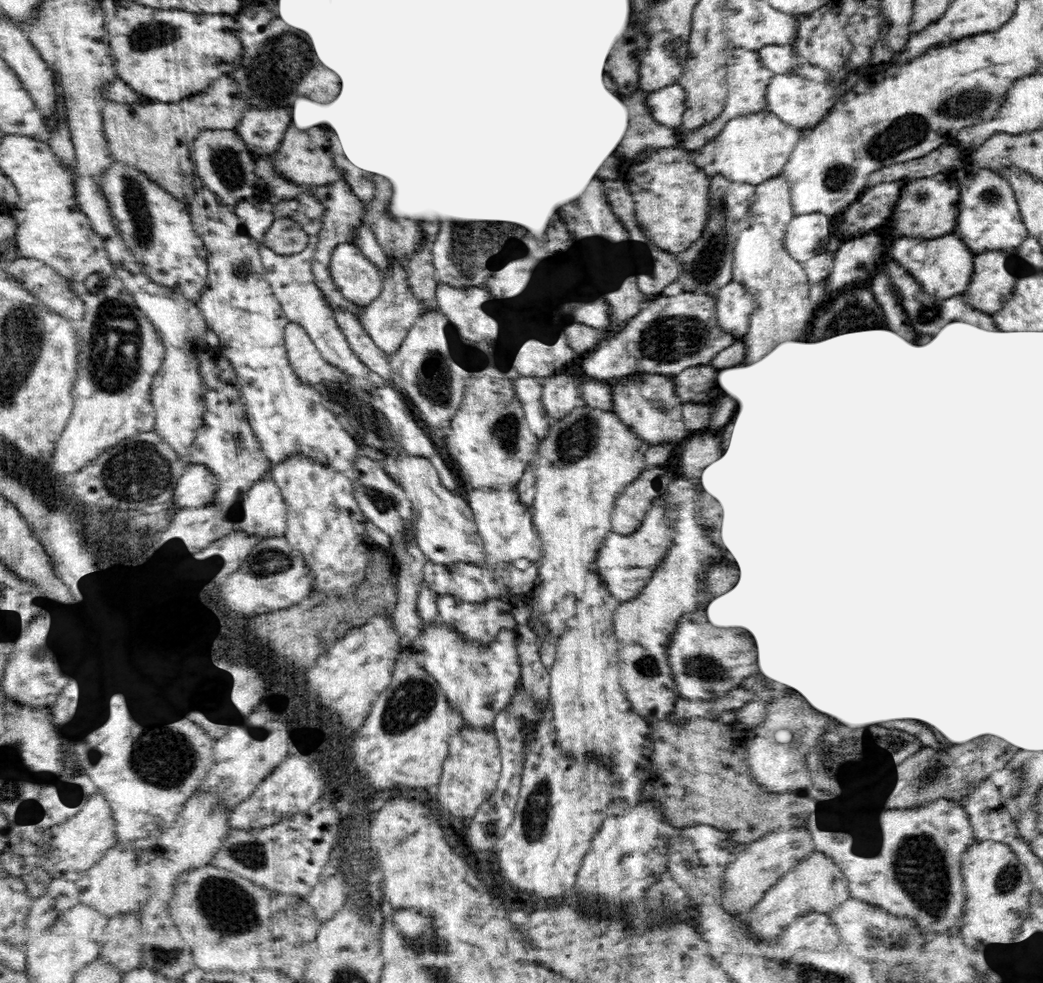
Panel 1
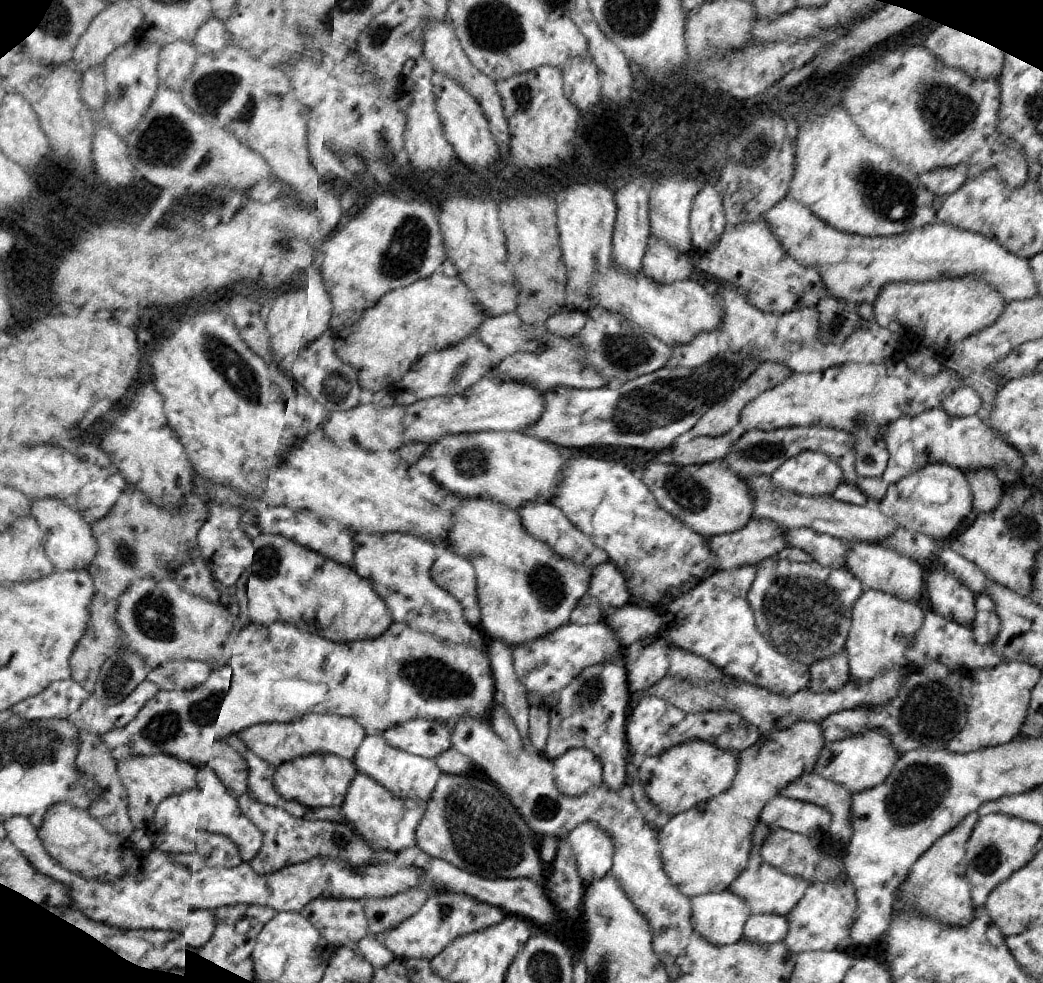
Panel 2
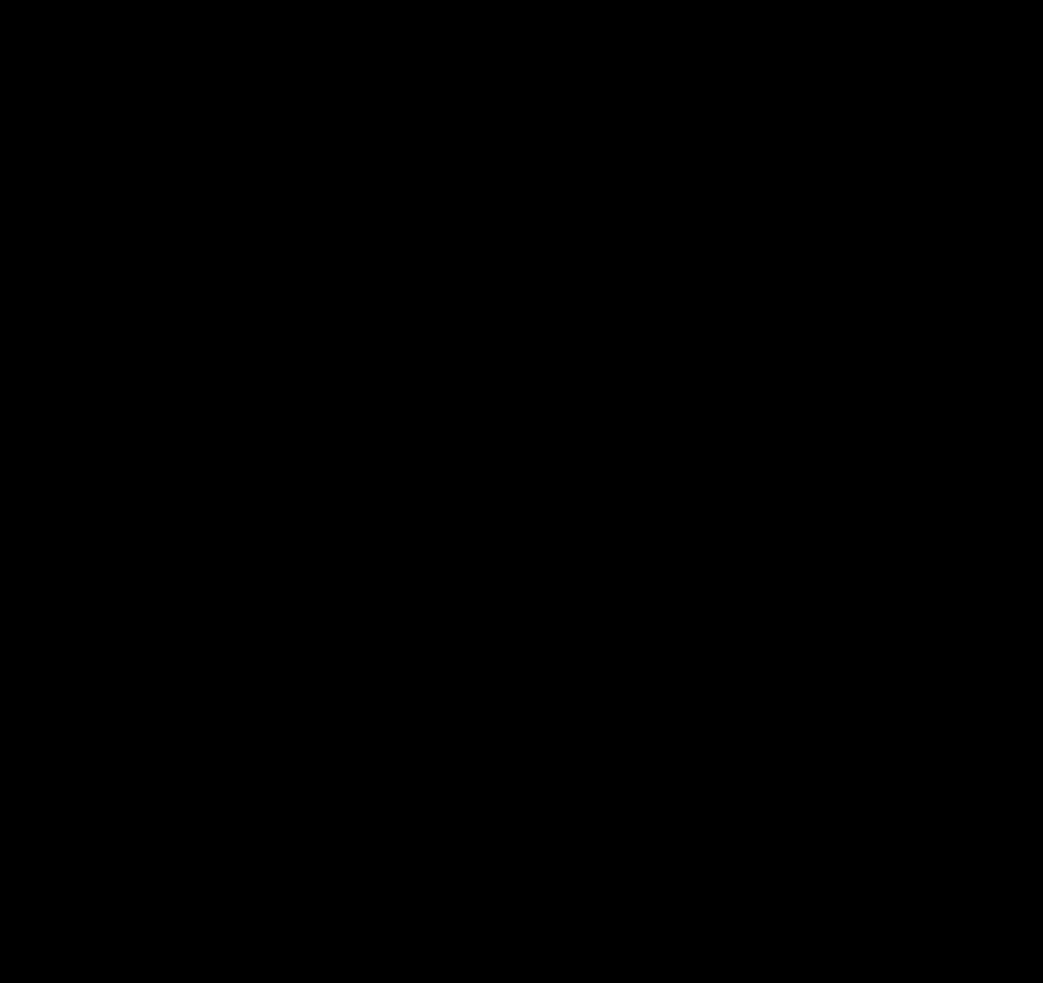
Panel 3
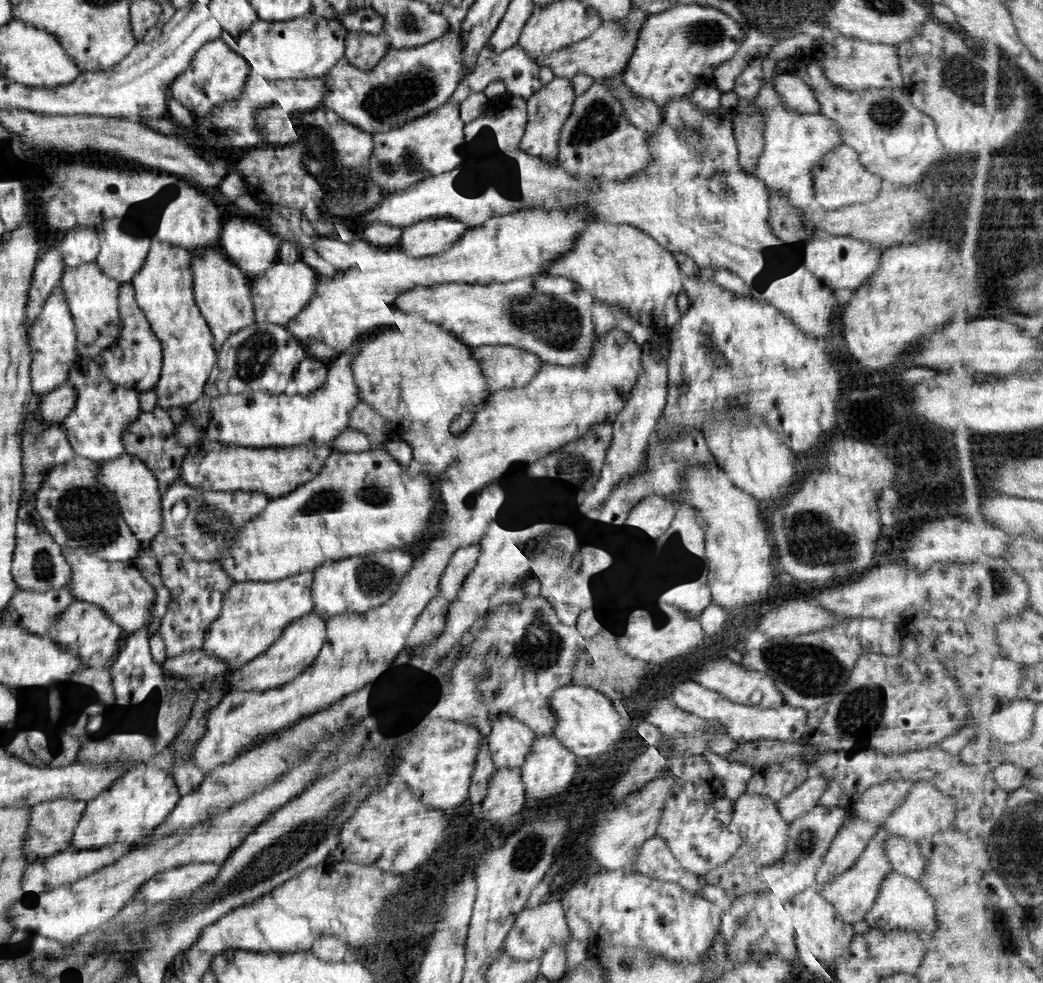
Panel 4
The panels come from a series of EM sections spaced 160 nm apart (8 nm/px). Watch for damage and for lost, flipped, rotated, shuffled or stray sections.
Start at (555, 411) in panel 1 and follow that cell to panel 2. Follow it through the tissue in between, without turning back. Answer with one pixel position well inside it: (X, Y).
(607, 584)

